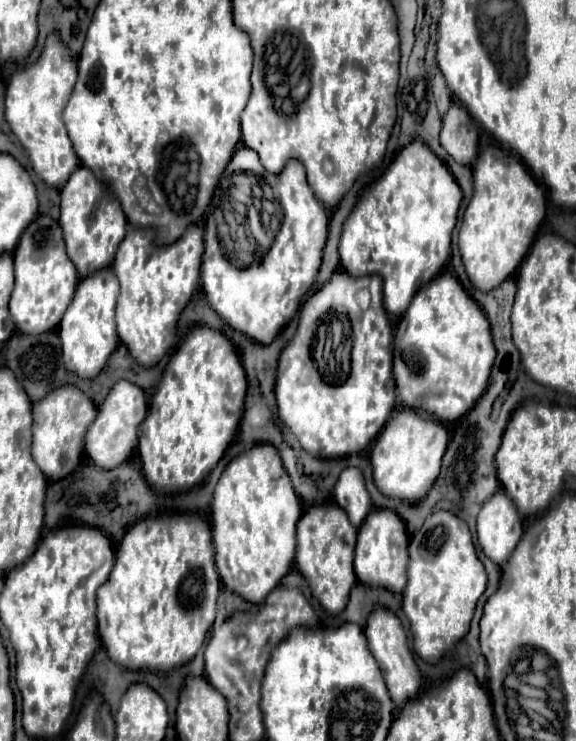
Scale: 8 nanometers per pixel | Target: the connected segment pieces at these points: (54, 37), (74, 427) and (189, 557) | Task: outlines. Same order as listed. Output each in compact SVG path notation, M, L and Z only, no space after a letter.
M51 34L47 38L43 56L35 64L15 72L7 86L5 120L11 132L21 142L21 146L25 148L35 174L51 188L63 188L71 172L79 166L79 160L75 156L75 150L71 148L71 140L63 124L63 108L71 98L75 80L75 60L69 58L69 52L61 42L59 34Z
M61 386L33 406L33 460L49 480L59 480L67 472L75 472L83 458L87 428L97 416L95 404L75 386Z
M179 514L165 518L143 518L139 524L131 526L121 540L111 576L97 594L99 638L109 660L125 670L151 670L161 676L191 662L215 622L219 590L221 580L215 570L211 528L201 516Z

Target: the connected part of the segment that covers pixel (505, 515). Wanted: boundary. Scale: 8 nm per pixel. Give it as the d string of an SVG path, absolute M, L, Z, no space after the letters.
M497 490L477 514L477 540L487 558L505 566L523 536L523 520L503 490Z

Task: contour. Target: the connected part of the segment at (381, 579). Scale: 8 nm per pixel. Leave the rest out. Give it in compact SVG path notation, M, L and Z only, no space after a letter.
M373 508L357 532L355 574L359 582L369 588L385 588L393 594L401 594L407 584L407 564L409 564L407 546L409 536L399 516L391 510Z

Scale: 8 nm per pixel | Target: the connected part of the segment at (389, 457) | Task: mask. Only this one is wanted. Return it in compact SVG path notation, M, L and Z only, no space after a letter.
M411 408L395 410L387 422L387 428L383 428L383 432L377 436L377 442L371 450L373 480L385 496L399 498L407 504L419 504L439 478L441 458L445 450L447 428L443 424Z

